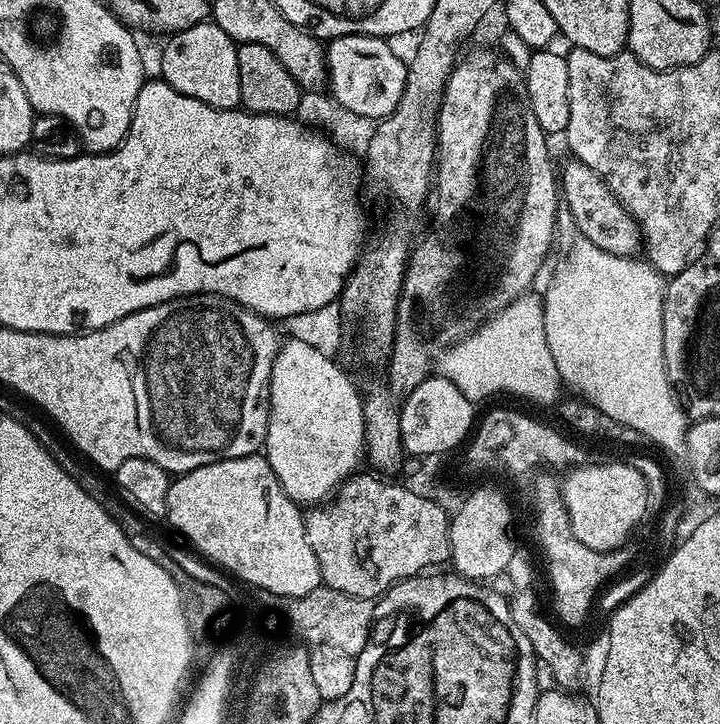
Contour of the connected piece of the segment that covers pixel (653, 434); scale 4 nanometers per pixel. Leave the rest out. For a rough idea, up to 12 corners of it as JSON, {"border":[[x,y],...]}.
{"border":[[575,238],[542,292],[554,366],[668,452],[665,277]]}

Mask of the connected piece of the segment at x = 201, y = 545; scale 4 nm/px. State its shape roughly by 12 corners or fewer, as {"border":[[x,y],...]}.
{"border":[[267,456],[177,475],[169,520],[253,589],[322,584]]}

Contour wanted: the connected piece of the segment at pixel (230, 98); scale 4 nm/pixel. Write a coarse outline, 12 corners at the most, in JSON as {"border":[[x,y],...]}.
{"border":[[215,22],[167,37],[159,75],[211,108],[241,107],[238,47]]}

